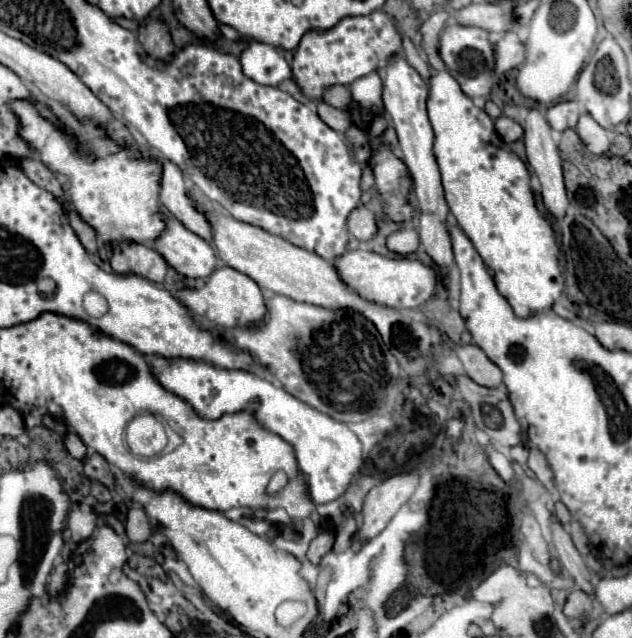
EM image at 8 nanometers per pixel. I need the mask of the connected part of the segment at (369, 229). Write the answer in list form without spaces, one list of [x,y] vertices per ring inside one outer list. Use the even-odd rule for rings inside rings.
[[[365,205],[355,207],[347,219],[347,229],[357,241],[369,241],[377,233],[373,211],[369,211]]]

